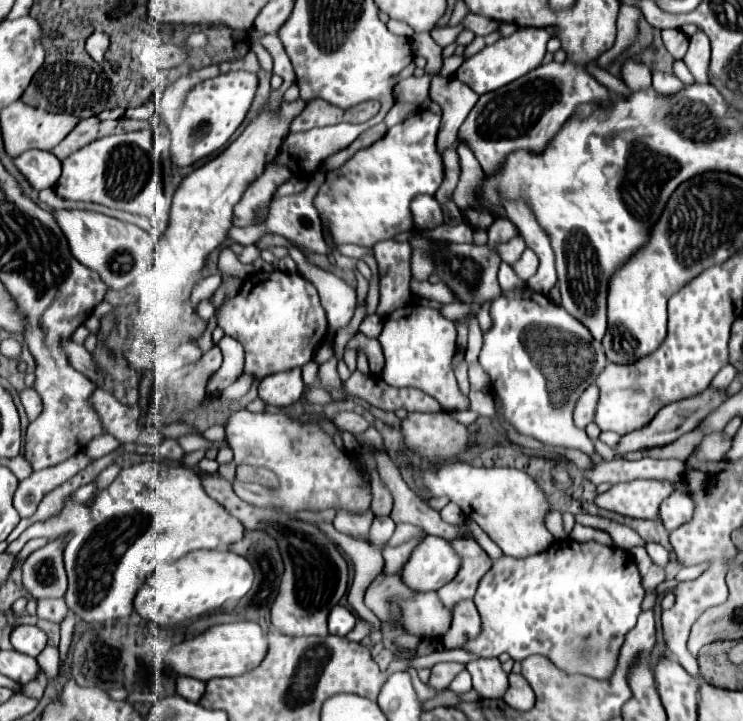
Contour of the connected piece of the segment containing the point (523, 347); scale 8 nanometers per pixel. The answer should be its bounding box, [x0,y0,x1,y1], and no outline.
[479,286,605,464]

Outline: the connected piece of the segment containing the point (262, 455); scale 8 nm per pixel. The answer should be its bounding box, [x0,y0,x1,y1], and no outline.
[225,410,371,512]

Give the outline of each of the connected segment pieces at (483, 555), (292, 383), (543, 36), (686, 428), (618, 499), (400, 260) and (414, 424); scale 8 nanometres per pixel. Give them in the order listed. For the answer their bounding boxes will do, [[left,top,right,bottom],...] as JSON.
[[437,538,493,612],[259,370,305,406],[455,30,551,96],[615,388,727,454],[595,480,675,520],[375,240,413,318],[401,412,467,460]]

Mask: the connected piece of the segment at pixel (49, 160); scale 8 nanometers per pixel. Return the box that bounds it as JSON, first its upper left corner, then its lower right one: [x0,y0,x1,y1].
[15,150,61,190]

